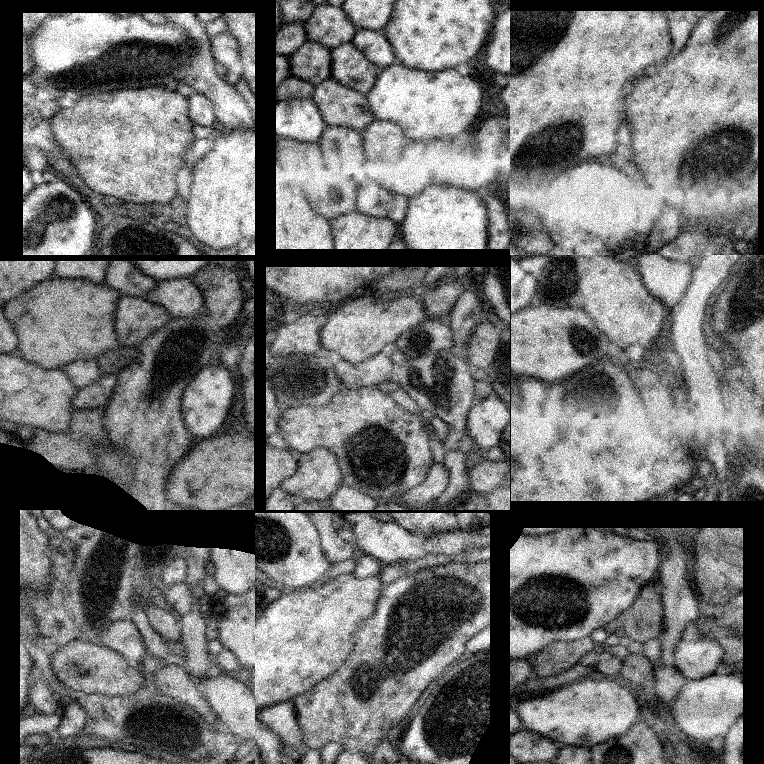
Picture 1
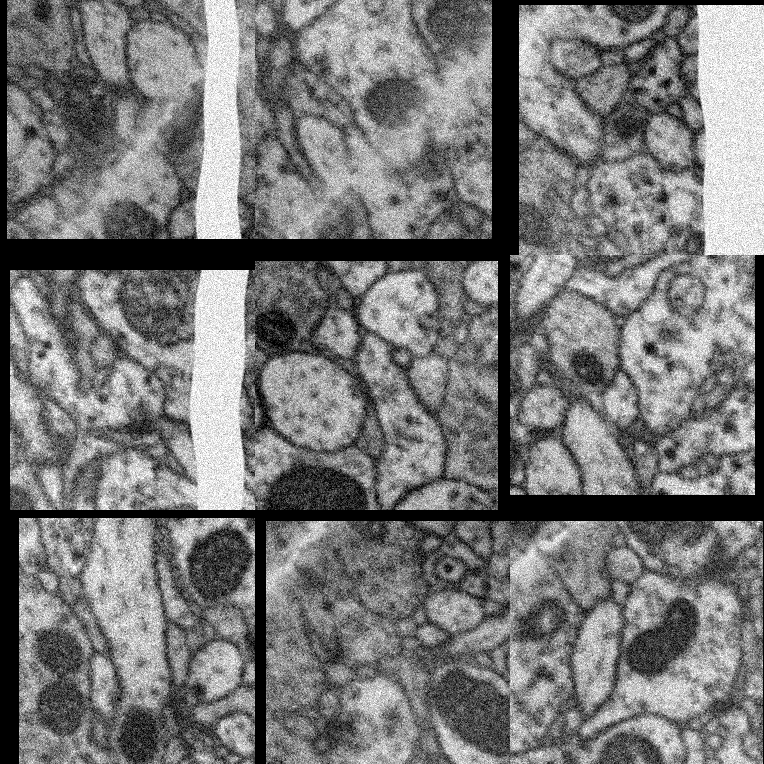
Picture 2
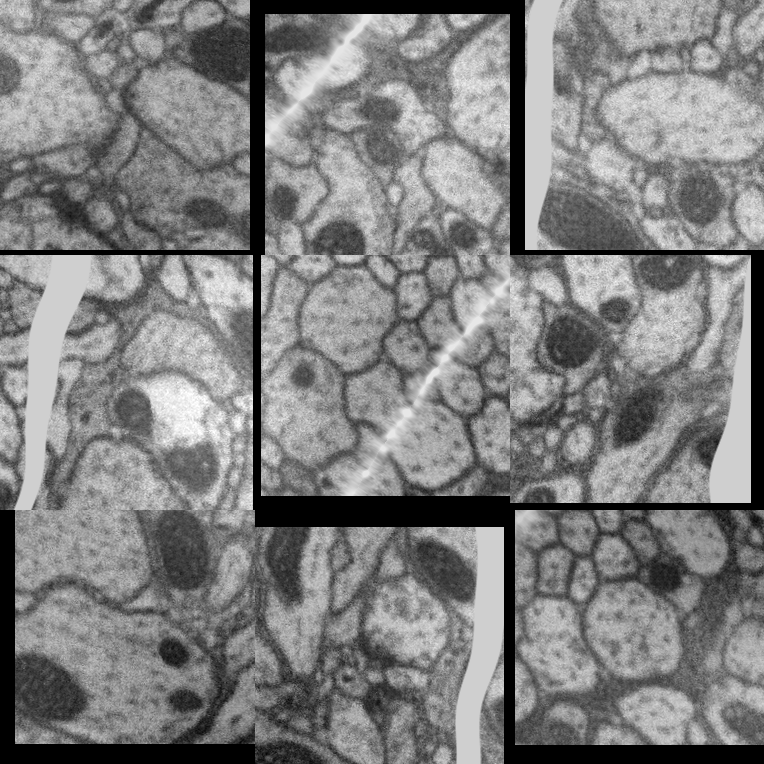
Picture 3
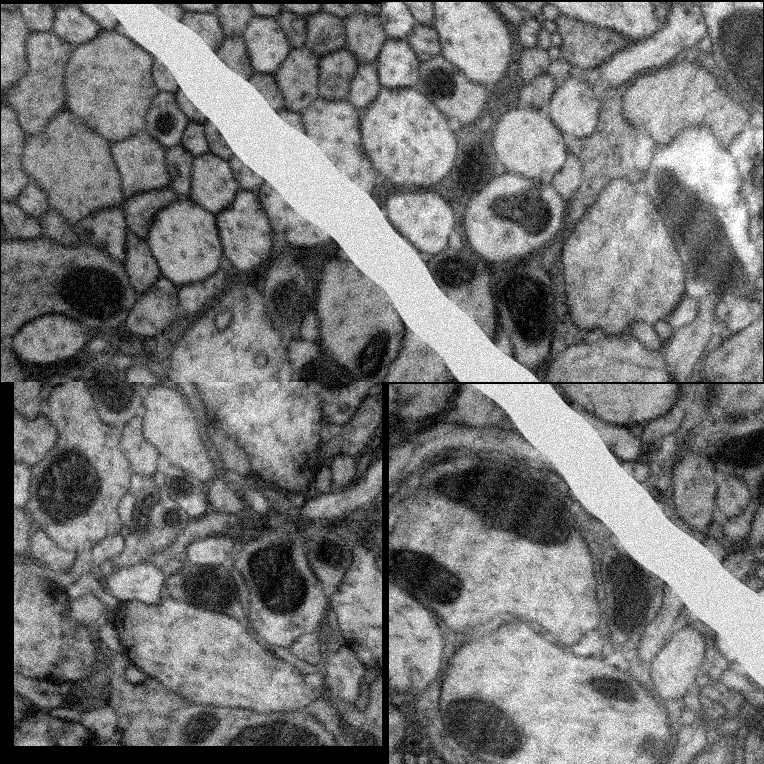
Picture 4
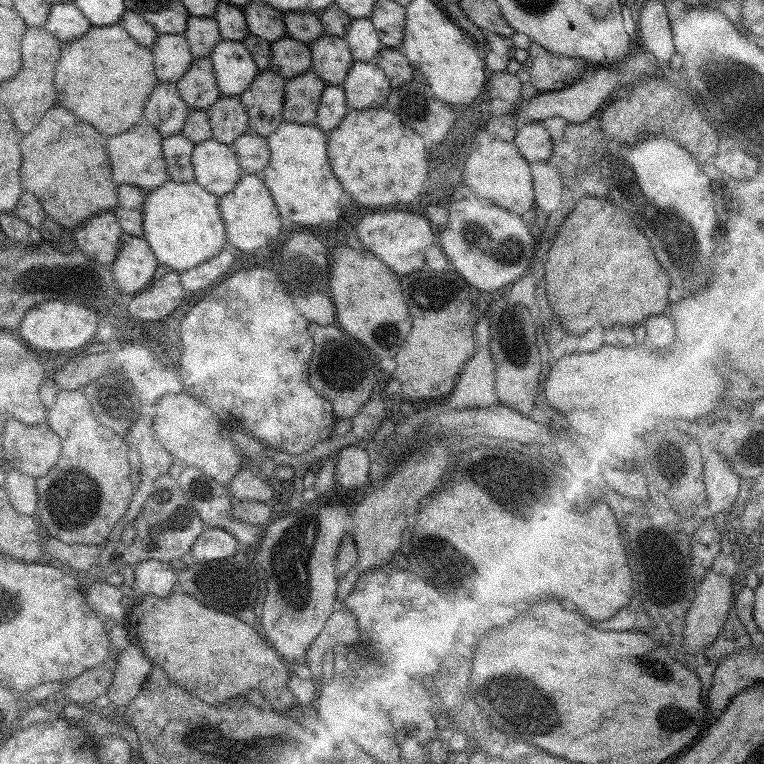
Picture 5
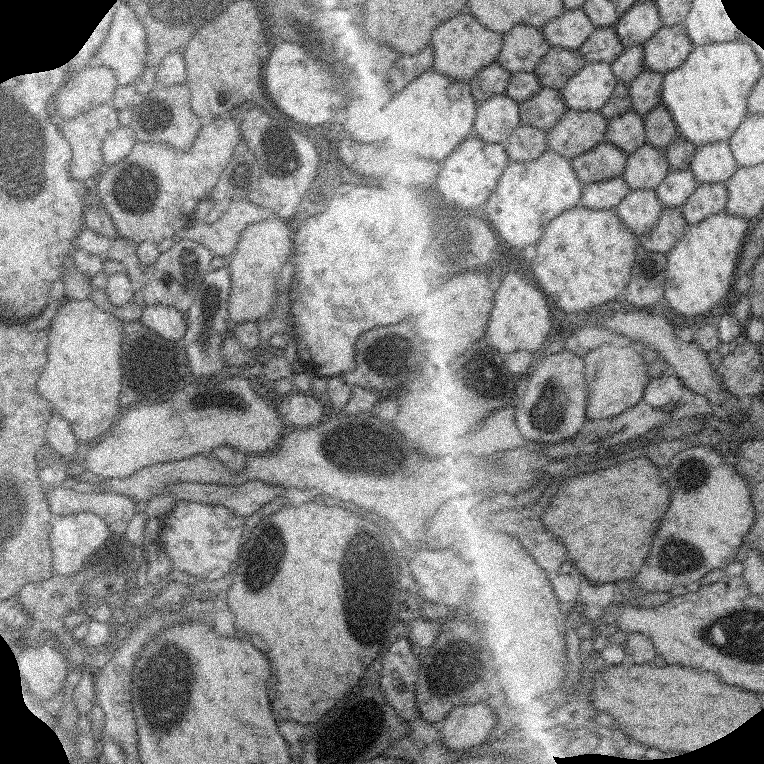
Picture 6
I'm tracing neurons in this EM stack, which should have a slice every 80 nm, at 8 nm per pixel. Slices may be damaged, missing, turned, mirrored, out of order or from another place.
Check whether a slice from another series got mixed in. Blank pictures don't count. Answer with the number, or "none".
2

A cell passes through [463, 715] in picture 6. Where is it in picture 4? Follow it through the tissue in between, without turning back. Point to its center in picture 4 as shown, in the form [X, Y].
[733, 499]

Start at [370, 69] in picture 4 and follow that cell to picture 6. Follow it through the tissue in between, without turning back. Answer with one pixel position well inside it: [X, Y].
[607, 194]

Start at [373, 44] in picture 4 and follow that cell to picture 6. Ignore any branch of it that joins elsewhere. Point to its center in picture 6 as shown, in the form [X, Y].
[644, 169]

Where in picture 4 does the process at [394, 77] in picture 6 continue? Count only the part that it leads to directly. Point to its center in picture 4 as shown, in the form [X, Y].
[140, 211]

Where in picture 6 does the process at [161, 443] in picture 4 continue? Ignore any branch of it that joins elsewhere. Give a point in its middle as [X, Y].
[262, 249]

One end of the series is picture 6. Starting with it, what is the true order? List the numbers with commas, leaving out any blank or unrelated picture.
6, 3, 5, 1, 4

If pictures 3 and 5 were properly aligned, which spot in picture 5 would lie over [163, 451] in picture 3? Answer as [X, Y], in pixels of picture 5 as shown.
[648, 208]

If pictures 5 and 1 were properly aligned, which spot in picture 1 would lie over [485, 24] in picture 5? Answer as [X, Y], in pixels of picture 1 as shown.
[570, 662]

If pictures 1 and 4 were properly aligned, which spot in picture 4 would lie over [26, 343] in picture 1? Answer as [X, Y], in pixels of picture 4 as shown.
[35, 144]

